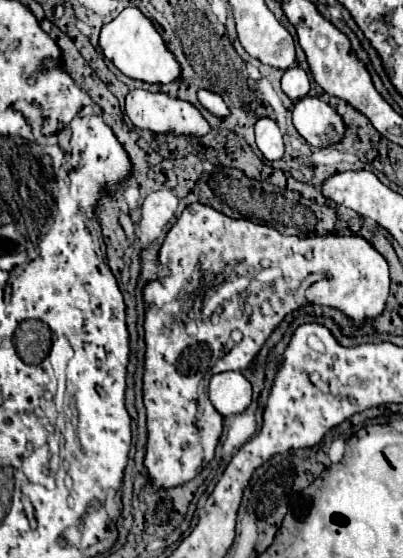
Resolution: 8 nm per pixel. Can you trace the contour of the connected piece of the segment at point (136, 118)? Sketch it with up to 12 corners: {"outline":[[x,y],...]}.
{"outline":[[130,90],[126,114],[154,134],[210,132],[190,102]]}

